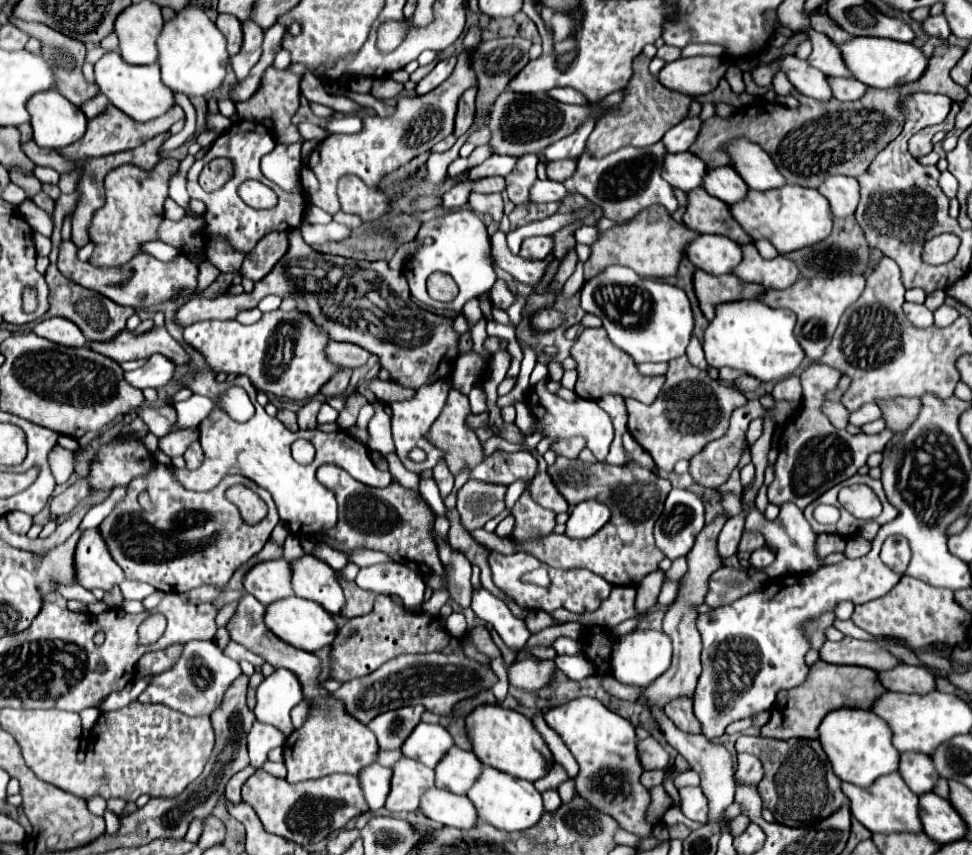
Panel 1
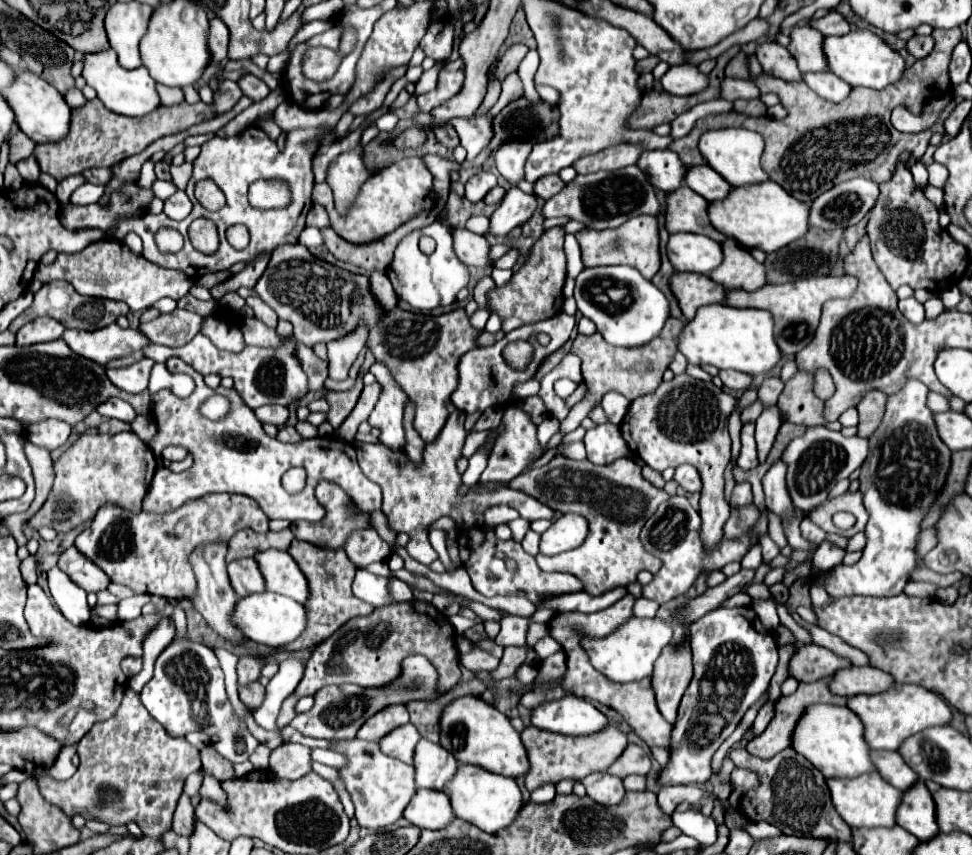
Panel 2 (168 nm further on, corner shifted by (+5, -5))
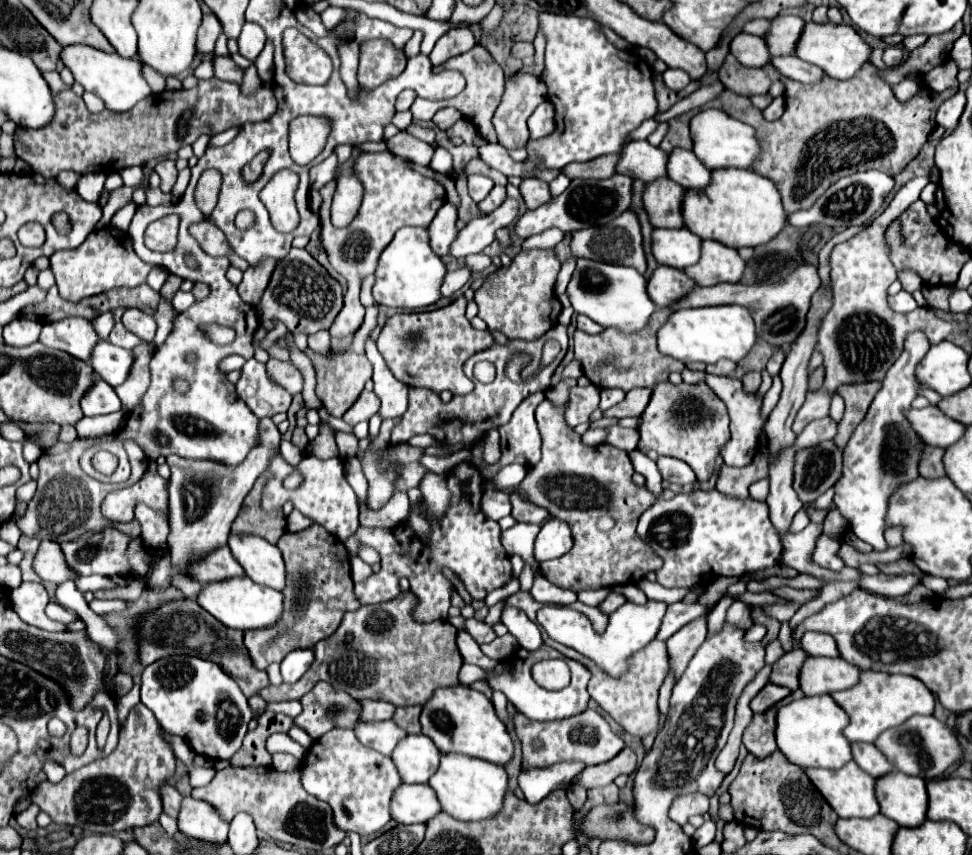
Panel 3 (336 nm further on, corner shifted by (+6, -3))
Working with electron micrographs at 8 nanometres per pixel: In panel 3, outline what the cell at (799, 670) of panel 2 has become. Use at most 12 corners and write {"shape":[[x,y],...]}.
{"shape":[[800,644],[784,654],[770,674],[770,682],[796,690],[800,666],[810,654]]}

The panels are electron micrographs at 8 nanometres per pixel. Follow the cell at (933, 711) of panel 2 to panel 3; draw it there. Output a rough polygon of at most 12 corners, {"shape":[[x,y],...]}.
{"shape":[[866,670],[832,698],[848,712],[844,736],[874,742],[934,694],[914,676]]}

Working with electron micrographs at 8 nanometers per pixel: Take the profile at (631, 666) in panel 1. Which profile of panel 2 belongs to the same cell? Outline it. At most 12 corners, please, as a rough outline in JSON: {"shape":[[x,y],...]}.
{"shape":[[635,618],[605,638],[583,638],[613,682],[651,676],[673,626]]}

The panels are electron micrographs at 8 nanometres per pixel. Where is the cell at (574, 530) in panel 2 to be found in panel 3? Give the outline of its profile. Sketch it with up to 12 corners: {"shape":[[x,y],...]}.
{"shape":[[548,518],[534,542],[538,562],[566,554],[574,544],[568,522]]}

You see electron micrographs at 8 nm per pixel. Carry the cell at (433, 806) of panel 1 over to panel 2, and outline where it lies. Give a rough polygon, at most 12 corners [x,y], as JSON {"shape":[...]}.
{"shape":[[417,790],[403,818],[445,828],[455,816],[441,790]]}

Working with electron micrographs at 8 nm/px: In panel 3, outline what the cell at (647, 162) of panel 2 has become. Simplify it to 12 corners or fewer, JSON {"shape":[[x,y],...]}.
{"shape":[[634,140],[616,170],[648,184],[666,178],[668,154]]}

